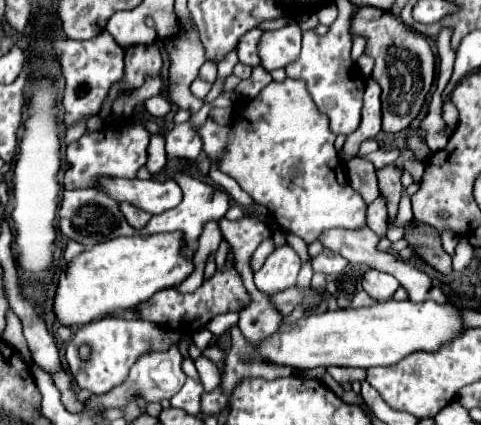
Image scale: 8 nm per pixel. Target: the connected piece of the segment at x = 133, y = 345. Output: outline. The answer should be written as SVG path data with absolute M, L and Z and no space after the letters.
M106 315L74 331L72 341L68 343L68 349L66 349L68 371L72 373L80 389L88 389L94 395L108 393L112 387L124 383L130 367L136 363L140 355L150 351L168 351L172 345L180 345L182 339L184 339L184 333L166 331L156 323L148 323L140 319L126 321L120 315Z

